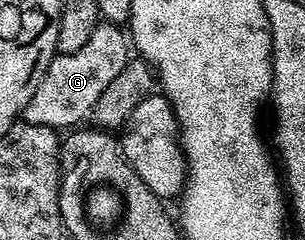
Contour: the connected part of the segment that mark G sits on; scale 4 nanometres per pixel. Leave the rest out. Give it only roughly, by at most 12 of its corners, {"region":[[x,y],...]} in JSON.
{"region":[[100,22],[56,55],[22,123],[71,130],[129,59],[128,33]]}

